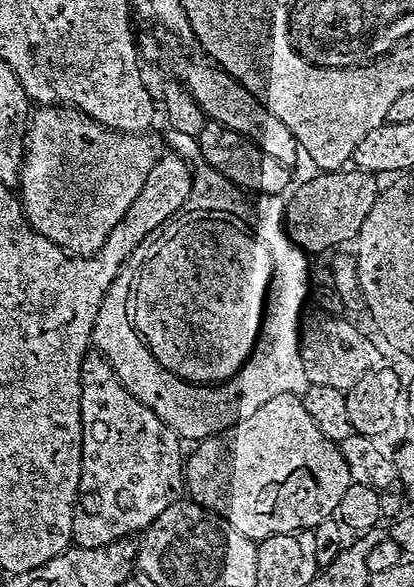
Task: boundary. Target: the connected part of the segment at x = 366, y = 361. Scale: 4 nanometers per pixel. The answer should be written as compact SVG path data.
M306 314L301 320L299 353L303 361L303 373L312 385L331 385L346 392L359 377L363 377L365 371L376 368L382 362L381 351L355 324L348 323L348 318L314 314Z

